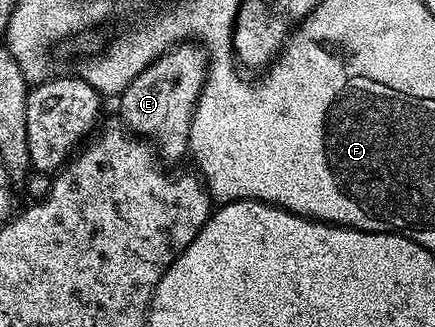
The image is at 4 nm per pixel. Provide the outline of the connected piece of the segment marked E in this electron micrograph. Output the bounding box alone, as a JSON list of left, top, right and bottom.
[119,43,208,165]

